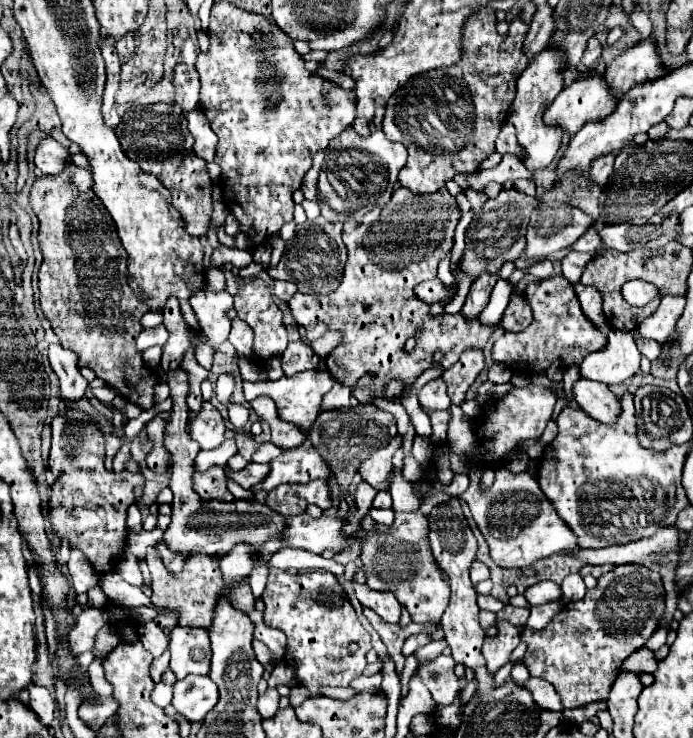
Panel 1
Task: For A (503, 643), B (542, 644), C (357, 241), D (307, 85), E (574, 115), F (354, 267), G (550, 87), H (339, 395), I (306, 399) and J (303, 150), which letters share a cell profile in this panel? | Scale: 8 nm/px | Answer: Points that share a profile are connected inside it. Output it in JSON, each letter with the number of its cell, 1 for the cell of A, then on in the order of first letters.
{"A":1,"B":2,"C":3,"D":4,"E":5,"F":3,"G":6,"H":7,"I":8,"J":4}

